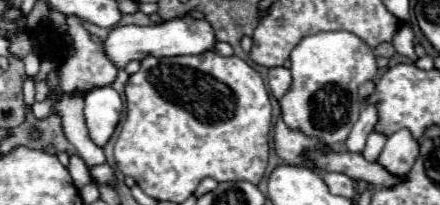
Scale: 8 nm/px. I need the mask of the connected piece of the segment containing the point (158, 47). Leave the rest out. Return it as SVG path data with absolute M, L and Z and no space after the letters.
M177 17L159 25L121 25L109 31L107 39L95 37L103 45L105 55L109 61L117 67L123 69L129 61L143 61L145 57L173 57L173 55L199 55L215 45L215 35L209 23L205 19L191 19L191 17Z

